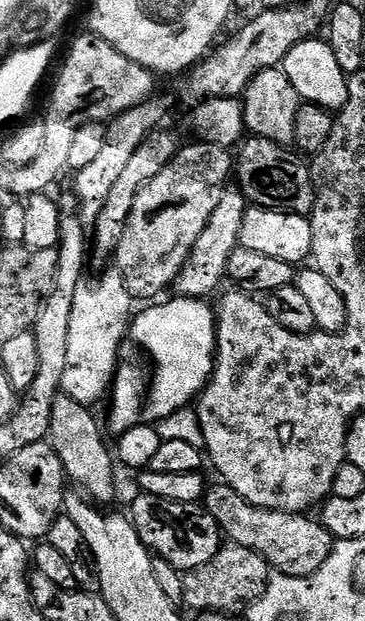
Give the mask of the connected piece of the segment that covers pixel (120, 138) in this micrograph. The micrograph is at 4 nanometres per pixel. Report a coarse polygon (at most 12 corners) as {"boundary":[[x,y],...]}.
{"boundary":[[161,95],[106,125],[104,147],[73,174],[76,212],[94,226],[136,147],[165,122]]}

